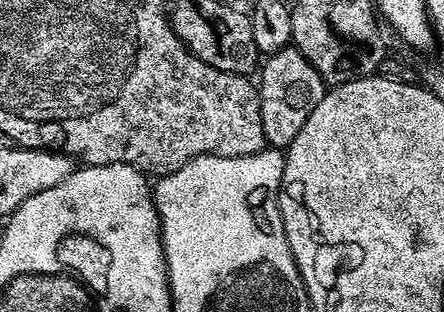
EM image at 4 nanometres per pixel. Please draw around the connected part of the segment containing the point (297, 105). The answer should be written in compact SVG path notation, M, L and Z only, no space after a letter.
M293 45L284 47L280 52L269 55L261 63L262 82L257 83L260 100L260 116L264 120L264 136L267 143L274 148L289 148L292 140L300 136L304 120L312 116L312 108L320 104L328 86L322 81L320 72L308 64L308 60Z

